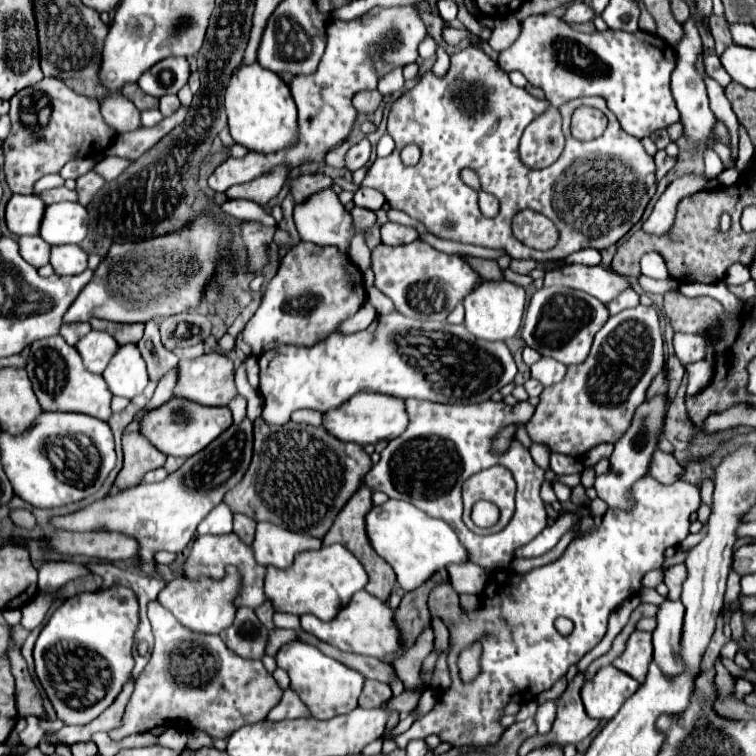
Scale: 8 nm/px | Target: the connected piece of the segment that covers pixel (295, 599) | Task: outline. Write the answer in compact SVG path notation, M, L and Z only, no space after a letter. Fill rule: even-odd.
M330 545L316 551L302 551L296 555L292 567L276 569L266 567L266 597L274 611L304 615L312 613L322 621L332 621L338 611L350 601L350 597L364 589L368 575L360 561L342 545Z

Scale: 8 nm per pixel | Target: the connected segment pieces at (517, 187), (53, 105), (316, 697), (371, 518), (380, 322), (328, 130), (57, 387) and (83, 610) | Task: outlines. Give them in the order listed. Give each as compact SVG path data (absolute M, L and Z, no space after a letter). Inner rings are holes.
M470 45L470 47L464 47L462 51L454 53L450 59L452 59L452 67L444 79L438 79L432 71L428 71L420 77L418 85L412 91L404 93L392 105L390 115L388 115L388 133L396 141L396 149L390 157L384 157L384 159L378 157L370 165L368 173L362 181L362 187L372 187L372 189L380 191L392 209L404 211L412 219L420 221L436 237L470 243L470 245L480 245L480 247L488 247L488 249L502 249L502 251L506 249L506 253L512 259L560 261L560 259L566 259L570 253L576 253L586 247L602 251L602 249L614 245L618 239L622 239L640 221L648 201L656 193L656 165L654 165L654 159L644 151L642 143L620 127L616 115L606 107L606 101L602 97L582 97L582 99L574 99L574 101L562 105L560 107L560 113L564 119L562 129L566 135L564 153L556 159L556 163L552 163L546 169L528 169L518 157L518 141L520 141L526 125L530 125L532 119L536 119L538 115L542 115L548 109L548 101L540 101L540 99L532 97L530 93L526 93L524 89L514 87L508 79L508 73L504 73L498 67L498 63L494 63L482 49L476 49ZM582 105L596 107L608 117L608 127L606 127L604 135L600 135L598 139L588 141L588 143L574 139L570 133L570 113L574 113L574 109L582 107ZM406 145L418 145L422 151L420 163L416 167L404 167L400 161L400 151ZM464 167L470 167L472 171L476 171L476 175L480 177L482 191L498 197L500 213L496 217L488 219L480 213L478 191L468 187L460 179L460 171ZM522 209L540 211L550 221L554 221L560 237L552 249L548 249L548 251L530 249L512 235L512 229L510 229L512 217ZM444 221L452 221L454 227L452 229L444 227Z
M42 79L40 83L18 91L10 99L12 131L2 141L4 175L12 193L34 193L34 183L46 173L56 173L70 159L90 157L106 151L116 133L104 123L96 99L74 93L60 79Z
M302 641L286 643L276 653L274 659L276 659L276 665L288 673L290 687L306 703L312 719L326 721L326 719L346 715L348 711L356 709L358 697L360 697L360 691L362 691L362 685L364 685L364 677L358 671L338 663L332 657L326 657L322 651L318 651L316 647L306 645Z
M388 499L384 505L372 507L366 515L366 531L372 549L378 551L378 555L394 569L396 581L404 591L414 591L432 573L444 569L450 563L468 561L466 549L460 545L456 533L448 523L426 515L406 501Z
M392 311L388 315L378 315L370 327L354 335L330 335L326 341L312 347L292 347L280 345L258 357L260 363L260 395L264 399L262 419L268 425L284 425L290 421L296 409L328 411L342 405L354 393L364 389L386 393L400 399L428 399L438 403L480 403L490 399L492 393L500 391L504 385L512 383L516 375L516 363L506 347L506 343L476 339L464 325L450 325L440 321L418 321Z
M384 7L380 13L368 13L352 21L328 21L326 51L320 67L312 75L296 75L290 81L290 93L298 107L298 139L292 147L264 155L248 151L242 159L228 159L208 179L212 191L224 193L236 183L246 183L270 173L274 167L300 167L304 163L322 163L324 157L354 129L358 111L352 107L352 97L358 91L374 91L380 75L392 67L404 67L418 59L418 45L426 37L426 27L416 7Z
M60 335L38 339L36 343L30 345L26 371L32 381L34 393L38 397L38 403L44 411L86 413L102 421L106 421L112 415L112 409L110 409L112 393L108 391L104 377L86 371L80 353L72 345L68 345Z
M108 587L66 599L44 625L36 647L36 675L66 725L96 719L122 691L134 669L134 633L138 629L138 599L128 587Z

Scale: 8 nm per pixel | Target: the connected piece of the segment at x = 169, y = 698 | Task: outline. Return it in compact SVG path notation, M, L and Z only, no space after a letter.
M158 601L148 605L148 619L154 631L154 649L140 673L134 693L126 705L122 725L108 731L112 741L132 733L146 733L154 727L198 729L216 739L228 739L244 725L262 721L278 705L282 689L258 659L240 659L224 647L218 635L196 635L188 631Z

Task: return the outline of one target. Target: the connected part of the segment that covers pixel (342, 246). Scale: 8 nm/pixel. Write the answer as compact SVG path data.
M322 189L304 203L296 203L294 223L302 241L336 245L340 251L348 253L348 243L352 239L352 217L342 207L336 191Z

